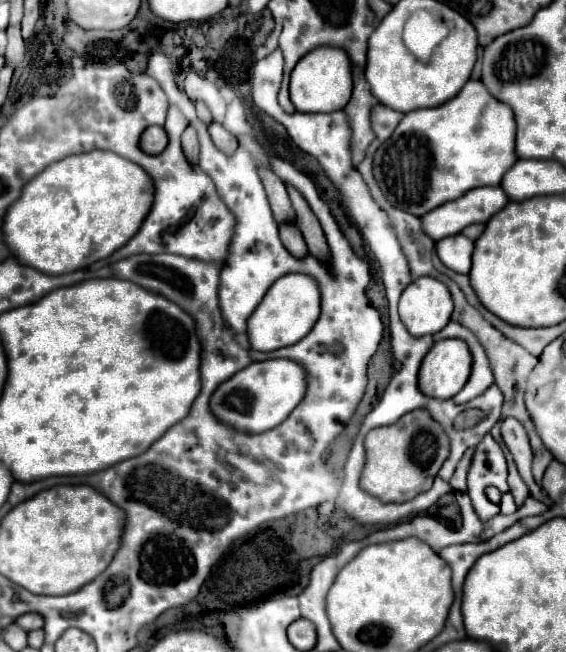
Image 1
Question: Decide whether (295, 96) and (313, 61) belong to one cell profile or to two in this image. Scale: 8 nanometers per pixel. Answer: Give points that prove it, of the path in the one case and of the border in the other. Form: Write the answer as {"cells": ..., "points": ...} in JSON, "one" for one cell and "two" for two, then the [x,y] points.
{"cells":"one","points":[[294,86],[315,73]]}

